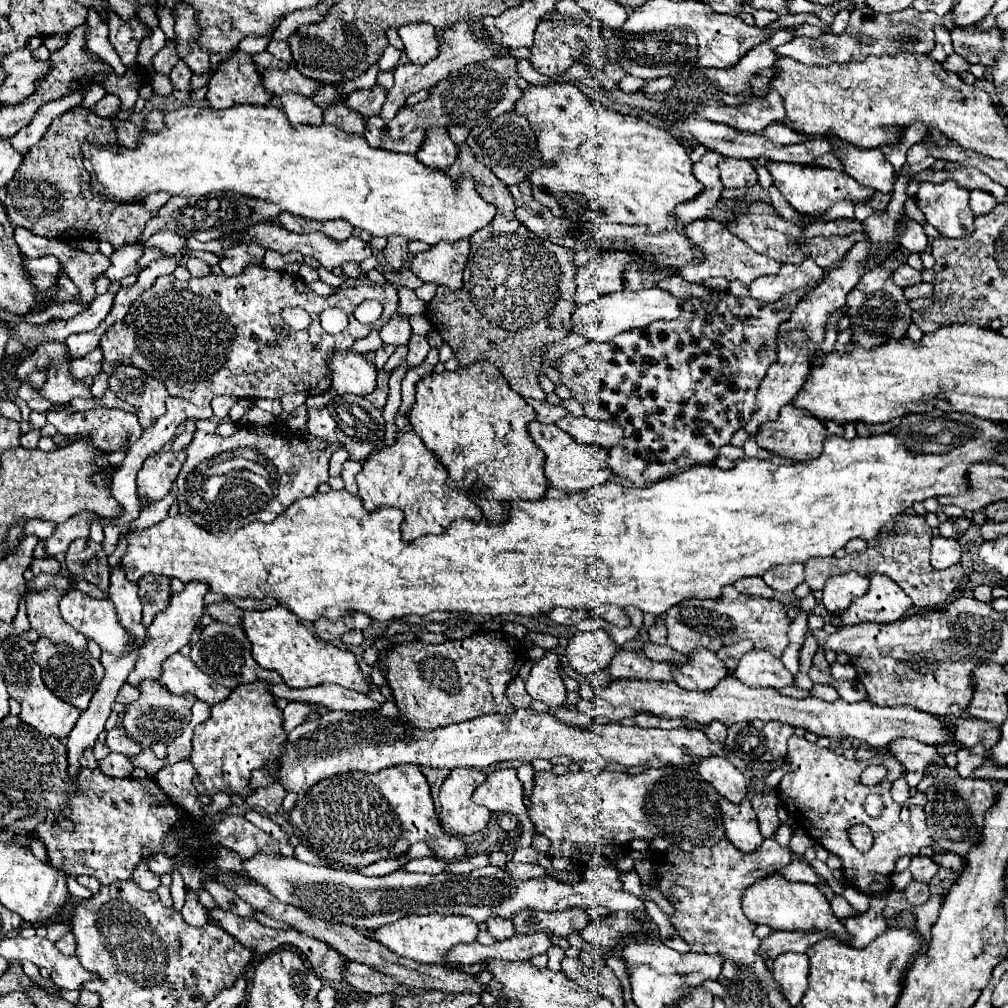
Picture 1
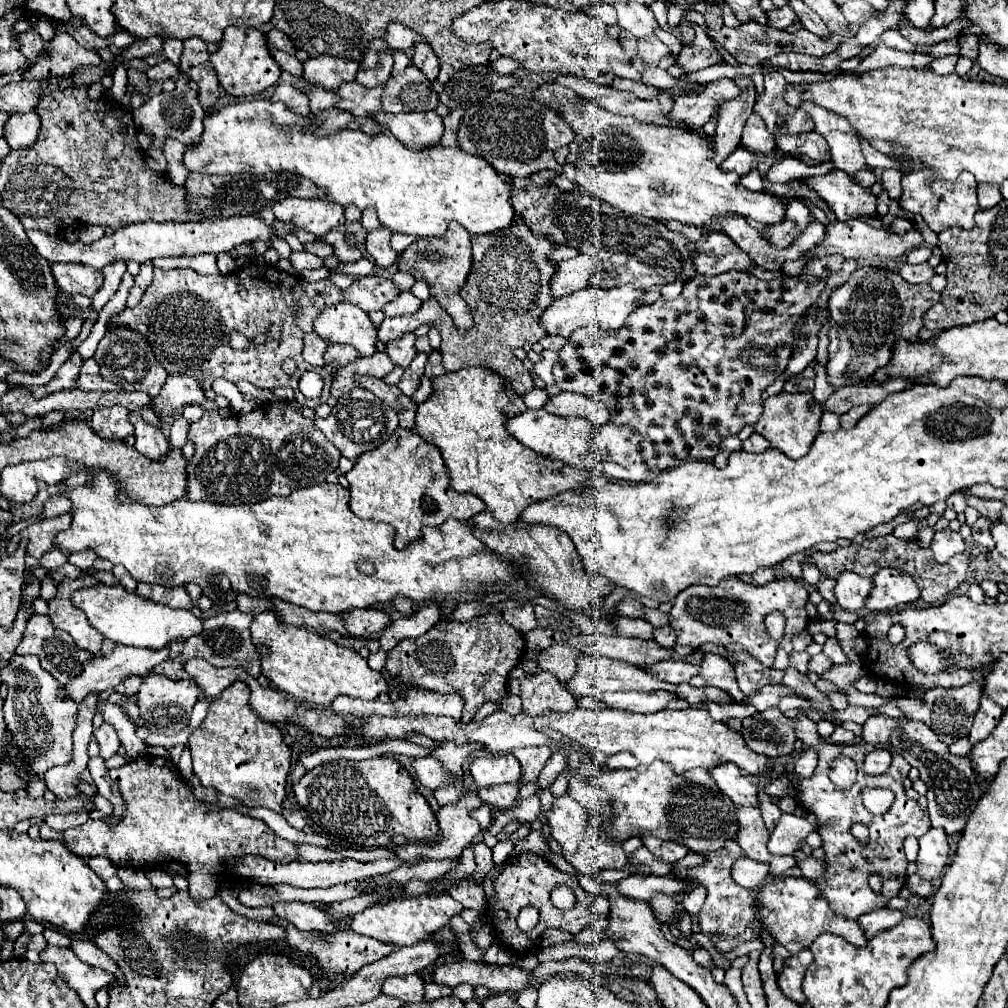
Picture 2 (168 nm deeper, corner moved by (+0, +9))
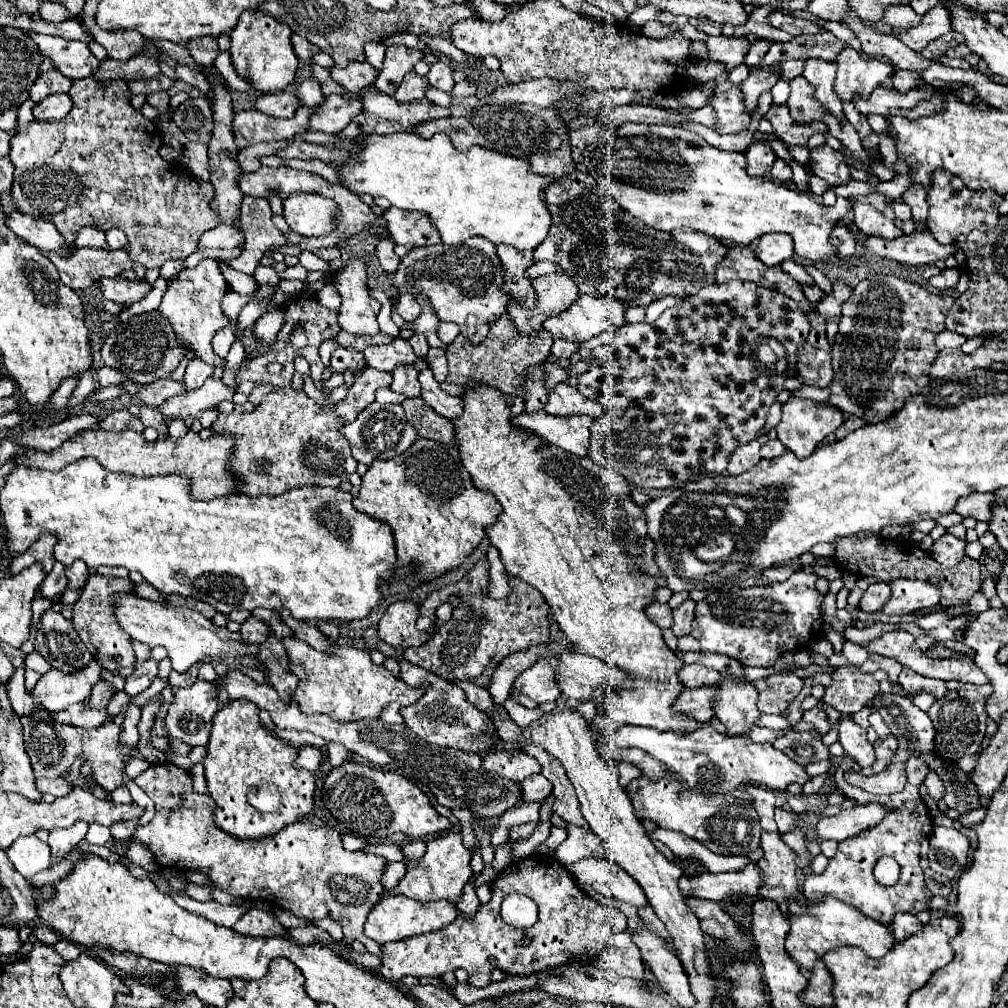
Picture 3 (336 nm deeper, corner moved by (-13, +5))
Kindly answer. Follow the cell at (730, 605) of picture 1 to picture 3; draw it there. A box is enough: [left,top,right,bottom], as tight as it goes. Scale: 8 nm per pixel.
[695,569,823,667]

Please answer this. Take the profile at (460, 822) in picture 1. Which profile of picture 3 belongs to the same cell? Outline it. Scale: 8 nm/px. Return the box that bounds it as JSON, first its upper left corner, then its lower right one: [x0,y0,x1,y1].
[393,833,471,905]

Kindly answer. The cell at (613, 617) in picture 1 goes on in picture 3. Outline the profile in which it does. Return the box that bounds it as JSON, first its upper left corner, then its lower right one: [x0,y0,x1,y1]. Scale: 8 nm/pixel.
[647,601,673,629]

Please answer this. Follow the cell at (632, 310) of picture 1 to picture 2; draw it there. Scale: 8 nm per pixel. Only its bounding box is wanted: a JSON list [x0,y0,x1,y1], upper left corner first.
[542,285,644,339]

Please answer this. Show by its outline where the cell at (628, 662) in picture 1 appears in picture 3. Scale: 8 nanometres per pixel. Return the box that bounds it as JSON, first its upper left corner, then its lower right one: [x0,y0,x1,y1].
[679,665,721,689]

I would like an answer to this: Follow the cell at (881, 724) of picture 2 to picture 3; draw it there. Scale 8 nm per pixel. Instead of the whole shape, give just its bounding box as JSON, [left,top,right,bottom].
[869,711,891,739]

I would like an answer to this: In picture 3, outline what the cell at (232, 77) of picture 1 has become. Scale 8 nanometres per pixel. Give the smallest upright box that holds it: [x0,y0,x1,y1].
[229,11,297,93]

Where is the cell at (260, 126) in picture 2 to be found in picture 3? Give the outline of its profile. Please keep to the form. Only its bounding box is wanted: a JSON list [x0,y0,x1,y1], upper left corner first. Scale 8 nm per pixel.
[279,133,551,251]

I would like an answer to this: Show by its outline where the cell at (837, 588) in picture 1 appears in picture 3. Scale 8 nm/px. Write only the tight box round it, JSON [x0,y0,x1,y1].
[859,583,891,613]

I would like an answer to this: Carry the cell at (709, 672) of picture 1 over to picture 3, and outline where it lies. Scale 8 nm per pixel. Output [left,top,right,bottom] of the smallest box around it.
[715,679,757,735]

